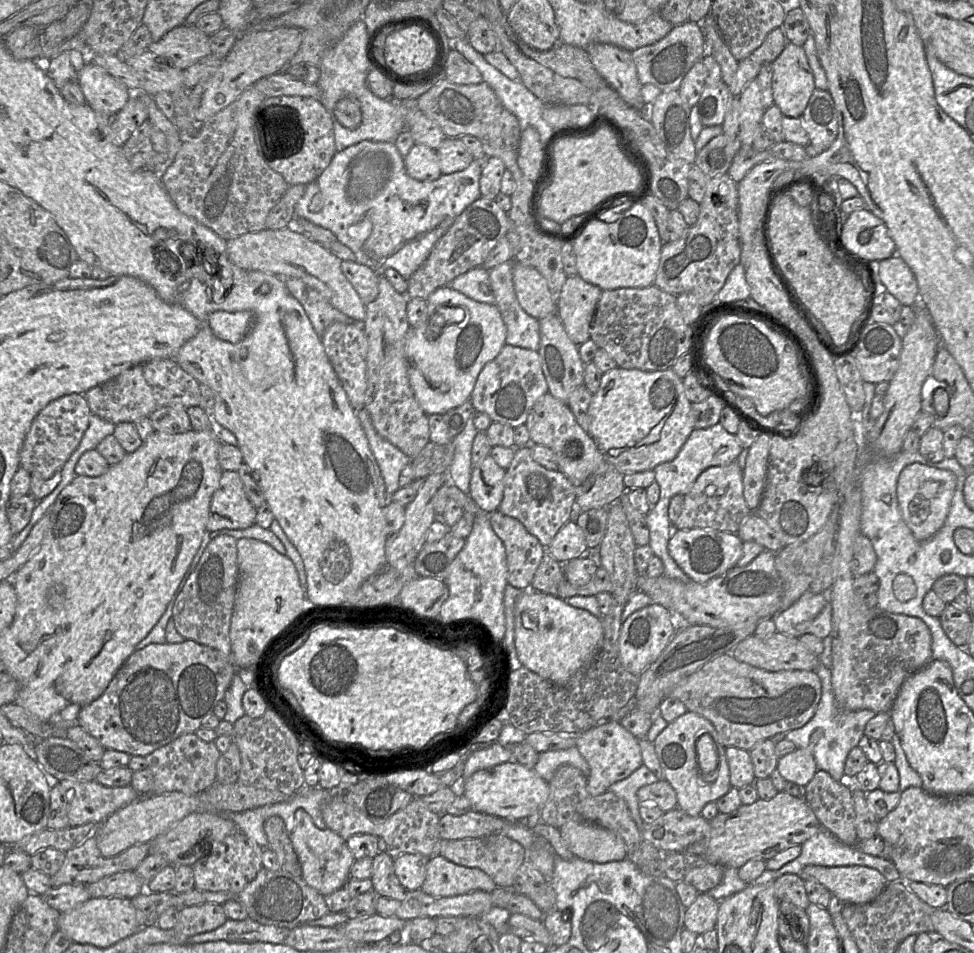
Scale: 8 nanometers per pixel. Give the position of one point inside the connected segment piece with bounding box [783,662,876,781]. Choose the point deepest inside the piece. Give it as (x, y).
(831, 733)

